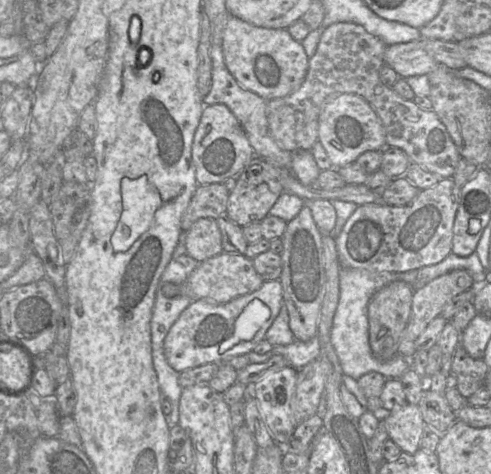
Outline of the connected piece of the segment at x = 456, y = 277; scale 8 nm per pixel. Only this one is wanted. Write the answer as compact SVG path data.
M457 269L414 289L409 321L400 336L397 354L412 357L415 342L427 325L441 314L450 299L470 289L474 283L467 270Z

